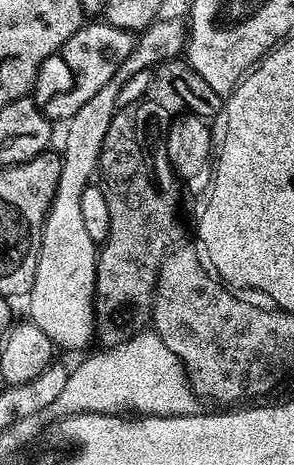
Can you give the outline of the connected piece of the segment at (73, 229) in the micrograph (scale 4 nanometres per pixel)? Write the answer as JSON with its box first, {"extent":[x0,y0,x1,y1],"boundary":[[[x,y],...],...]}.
{"extent":[26,18,185,352],"boundary":[[[157,18],[156,22],[151,23],[149,27],[145,27],[143,31],[139,32],[130,57],[126,57],[126,61],[122,61],[118,73],[114,73],[114,77],[110,77],[110,81],[106,81],[106,85],[102,85],[102,89],[98,89],[98,93],[94,93],[94,97],[90,97],[90,101],[86,101],[86,105],[82,105],[82,109],[78,109],[78,113],[74,113],[74,117],[66,120],[68,132],[64,135],[62,173],[58,177],[52,204],[48,207],[48,216],[44,219],[38,269],[34,273],[34,285],[26,296],[28,311],[32,314],[29,315],[31,322],[36,323],[38,329],[42,329],[42,333],[46,333],[46,337],[50,337],[57,348],[69,347],[72,351],[81,350],[80,352],[83,352],[85,350],[83,347],[88,342],[93,342],[96,334],[96,314],[94,313],[92,298],[96,292],[96,252],[98,244],[90,237],[90,233],[86,233],[86,229],[82,225],[82,193],[93,182],[100,166],[102,141],[106,141],[106,133],[110,130],[110,121],[114,121],[119,108],[118,91],[122,89],[126,81],[130,80],[130,77],[134,76],[134,73],[139,73],[148,68],[155,68],[161,63],[179,60],[185,54],[185,20],[183,18],[164,18]]]}

